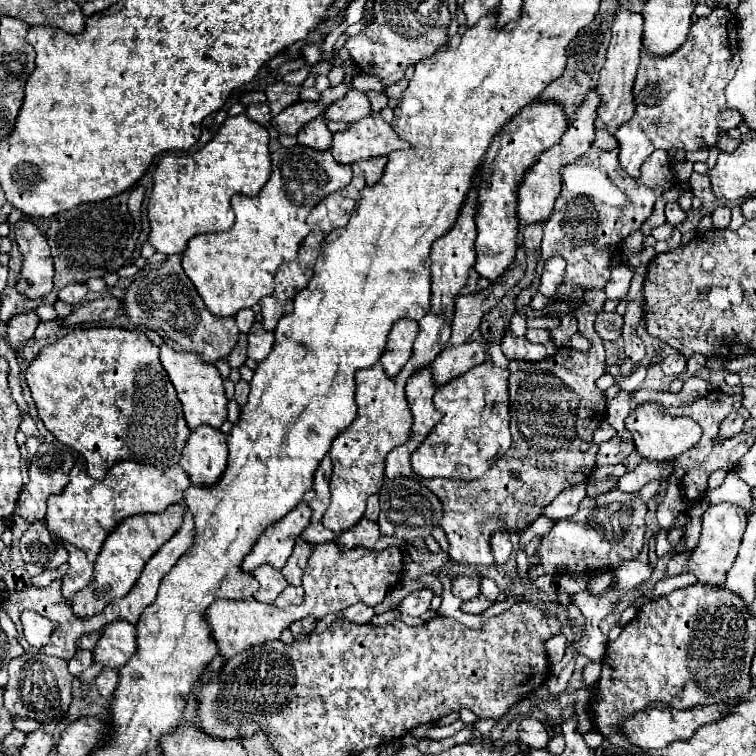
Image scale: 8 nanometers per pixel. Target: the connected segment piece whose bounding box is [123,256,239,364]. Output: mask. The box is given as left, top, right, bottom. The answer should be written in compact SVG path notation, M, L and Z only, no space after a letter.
M169 256L161 268L139 276L127 290L123 300L125 314L139 326L155 330L177 352L195 352L207 364L227 358L239 340L235 318L217 318L203 304L195 286L181 268L181 256Z

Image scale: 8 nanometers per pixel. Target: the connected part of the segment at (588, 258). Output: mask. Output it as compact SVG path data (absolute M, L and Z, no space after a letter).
M589 148L579 160L563 166L561 184L561 194L555 202L551 220L543 226L539 266L549 256L563 256L567 260L567 272L565 282L557 292L569 294L575 288L601 290L607 284L611 276L609 258L619 250L615 246L641 228L651 216L655 200L675 186L675 178L665 150L655 150L643 162L641 176L631 178L623 172L617 150L605 152Z

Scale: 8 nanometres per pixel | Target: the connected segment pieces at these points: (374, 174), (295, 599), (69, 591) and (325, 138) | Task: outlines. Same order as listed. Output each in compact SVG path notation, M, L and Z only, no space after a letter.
M379 156L379 158L375 158L375 160L361 160L361 162L357 162L361 174L363 174L365 180L367 180L367 186L377 184L377 180L383 176L383 170L385 170L387 160L389 160L387 156Z
M287 586L281 596L275 600L277 608L287 608L293 604L301 604L303 602L303 588L301 586Z
M65 544L65 548L69 552L69 570L63 576L61 594L69 602L77 590L85 588L91 582L91 578L93 578L93 564L89 564L87 558L83 556L83 552L79 552L79 548L75 548L73 544Z
M317 116L313 122L309 122L305 128L299 130L297 134L299 144L315 148L315 150L327 150L331 146L331 132L325 126L323 116Z

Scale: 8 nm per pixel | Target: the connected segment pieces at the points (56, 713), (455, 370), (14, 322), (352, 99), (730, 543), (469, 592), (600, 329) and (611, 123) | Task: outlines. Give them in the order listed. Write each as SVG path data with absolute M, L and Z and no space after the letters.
M25 652L9 662L9 682L5 686L5 706L17 714L27 716L43 724L51 732L65 716L71 704L71 684L73 676L61 658L47 656L43 652Z
M465 342L461 346L447 344L431 364L433 384L443 386L481 362L485 362L485 346L481 342Z
M27 312L27 314L17 314L9 320L9 330L7 330L7 336L11 340L11 346L17 348L19 344L27 342L29 338L33 338L33 332L39 324L39 316L35 312Z
M349 90L345 94L345 98L333 102L327 110L325 110L325 118L327 120L343 120L347 124L357 122L365 116L371 114L371 104L369 98L359 92L359 90Z
M711 504L703 514L703 532L697 548L689 556L689 570L699 578L701 584L721 586L725 582L727 570L733 566L735 556L739 552L741 536L747 526L747 510L735 504Z
M473 574L473 576L459 576L451 584L451 592L467 602L467 600L479 596L479 586L481 586L481 576L477 576L477 574Z
M601 312L597 314L597 320L595 320L595 332L599 334L601 340L617 340L621 334L621 328L623 328L623 316L617 314L617 312Z
M619 8L619 12L615 14L613 38L611 38L611 46L607 50L607 62L601 70L601 78L599 78L599 86L597 86L597 92L601 96L601 104L597 108L597 120L595 120L595 128L603 128L611 134L615 134L619 124L627 122L635 112L631 88L633 88L633 80L637 74L637 66L639 66L643 23L642 14L633 14L625 8Z

